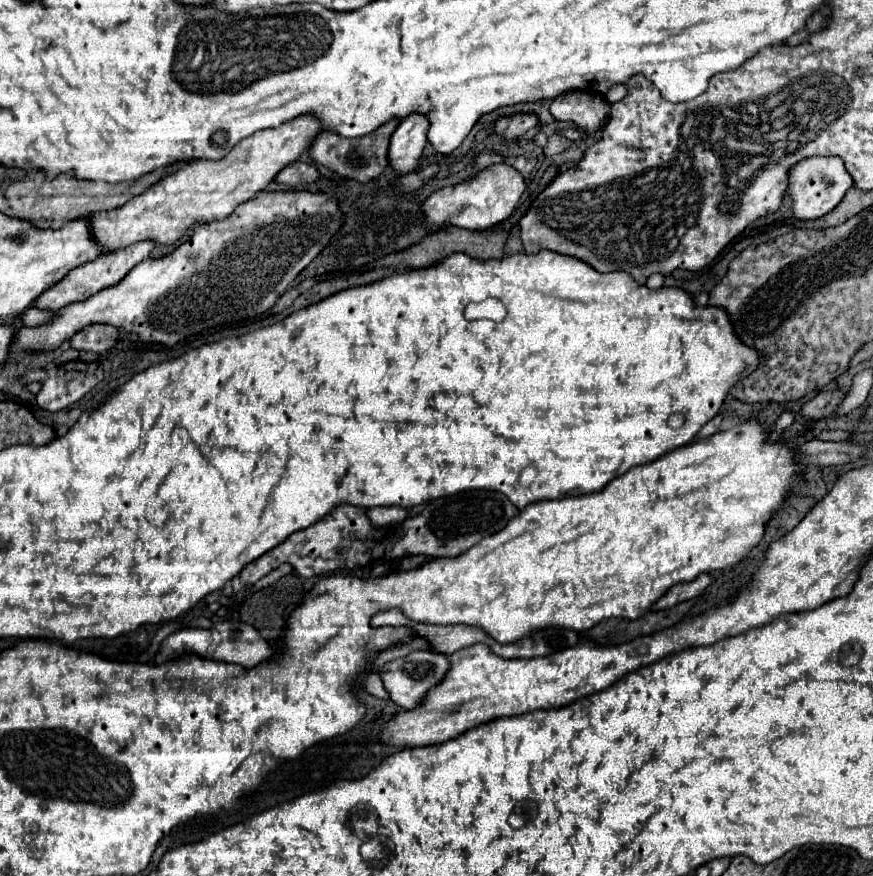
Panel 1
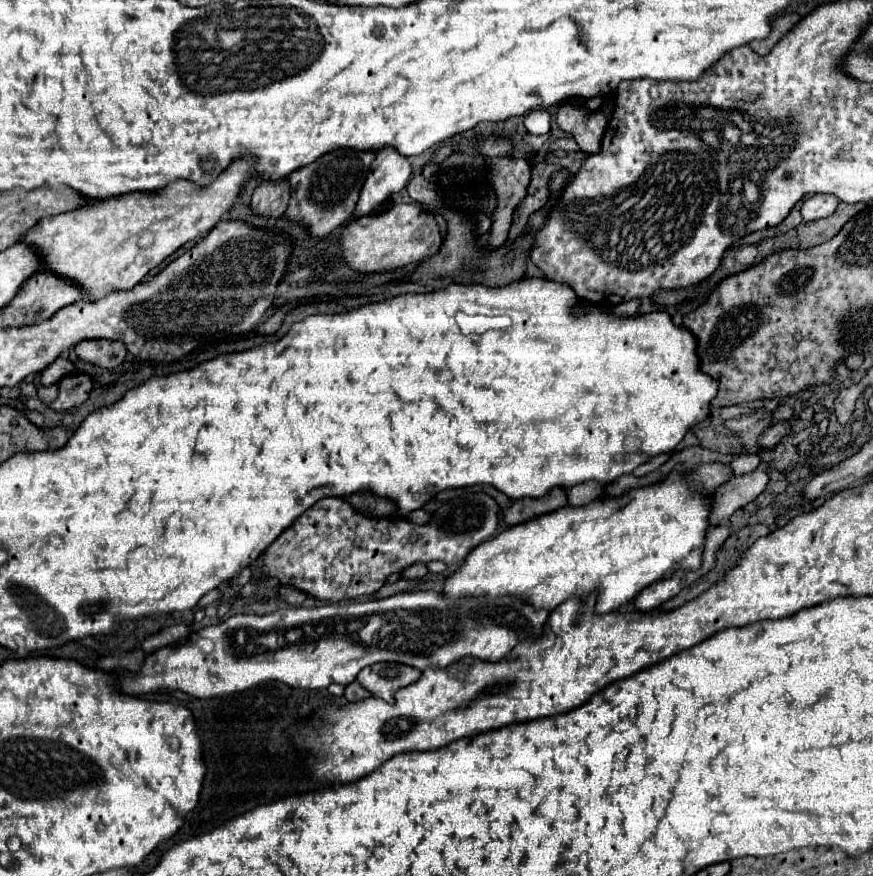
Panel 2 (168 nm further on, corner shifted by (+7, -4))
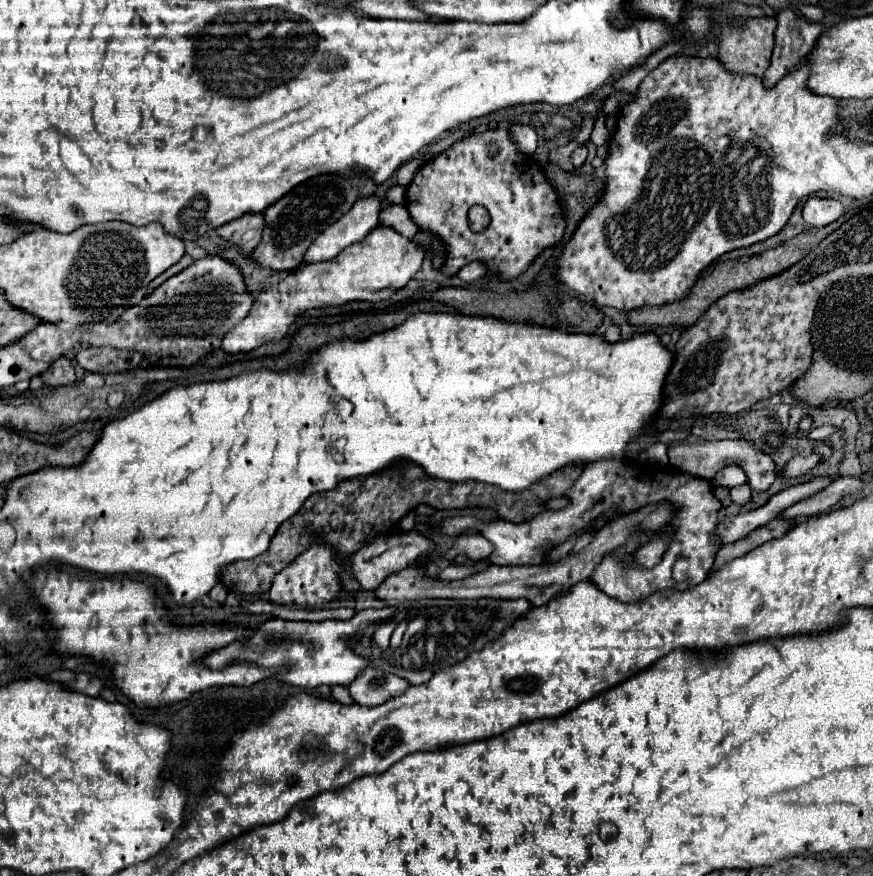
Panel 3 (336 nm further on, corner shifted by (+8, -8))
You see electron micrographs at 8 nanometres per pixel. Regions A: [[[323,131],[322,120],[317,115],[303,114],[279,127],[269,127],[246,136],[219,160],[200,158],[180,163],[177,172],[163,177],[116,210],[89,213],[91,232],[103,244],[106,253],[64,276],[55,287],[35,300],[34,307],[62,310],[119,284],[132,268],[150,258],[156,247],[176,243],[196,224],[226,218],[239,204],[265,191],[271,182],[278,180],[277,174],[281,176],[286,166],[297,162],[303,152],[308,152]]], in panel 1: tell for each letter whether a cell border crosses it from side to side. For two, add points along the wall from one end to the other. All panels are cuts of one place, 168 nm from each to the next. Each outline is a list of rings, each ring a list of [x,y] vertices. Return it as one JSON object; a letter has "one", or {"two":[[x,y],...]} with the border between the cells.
{"A":{"two":[[156,246],[151,239],[144,239],[124,247],[106,251]]}}

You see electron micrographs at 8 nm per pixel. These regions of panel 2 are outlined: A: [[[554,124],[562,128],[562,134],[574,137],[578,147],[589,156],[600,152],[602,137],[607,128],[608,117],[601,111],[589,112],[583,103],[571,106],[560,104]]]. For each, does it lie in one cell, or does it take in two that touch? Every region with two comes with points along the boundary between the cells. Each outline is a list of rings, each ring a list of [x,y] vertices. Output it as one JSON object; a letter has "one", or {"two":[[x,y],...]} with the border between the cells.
{"A":"one"}

